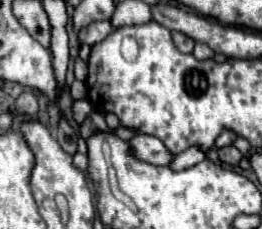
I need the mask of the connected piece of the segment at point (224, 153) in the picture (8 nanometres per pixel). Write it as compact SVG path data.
M225 146L225 148L219 148L219 160L221 160L223 164L237 166L241 158L243 158L243 154L241 154L235 146Z

